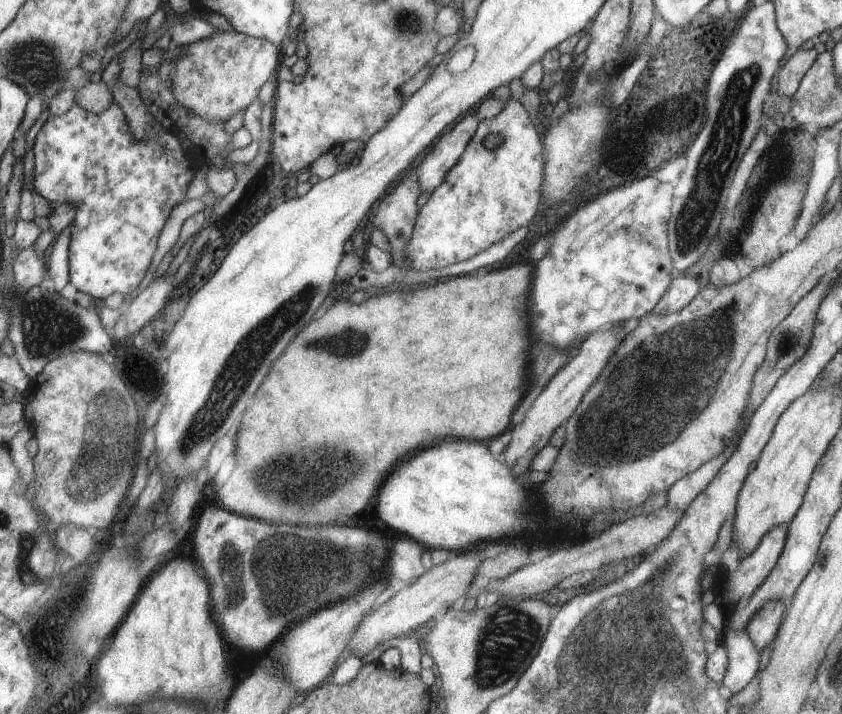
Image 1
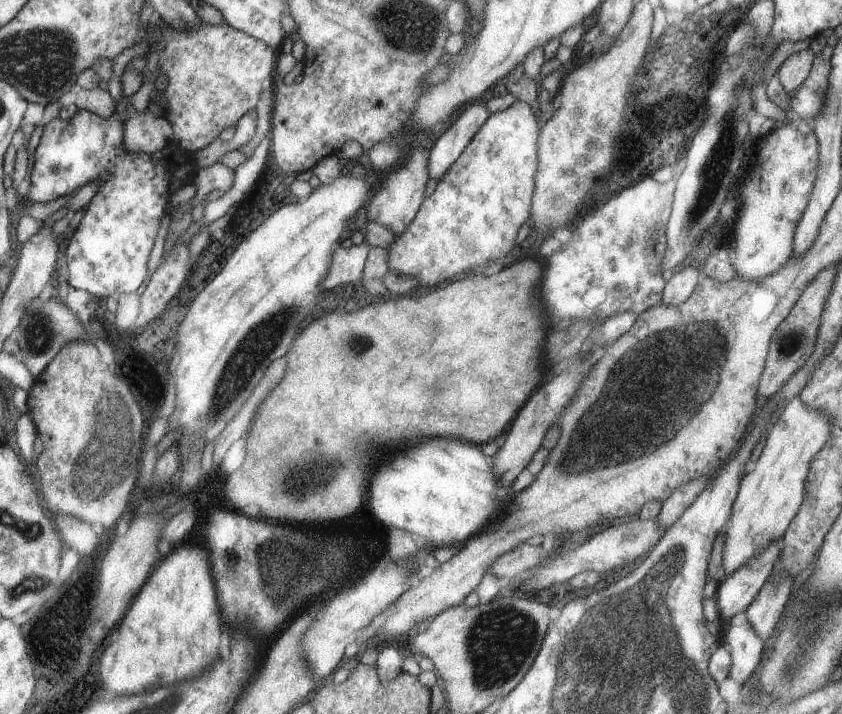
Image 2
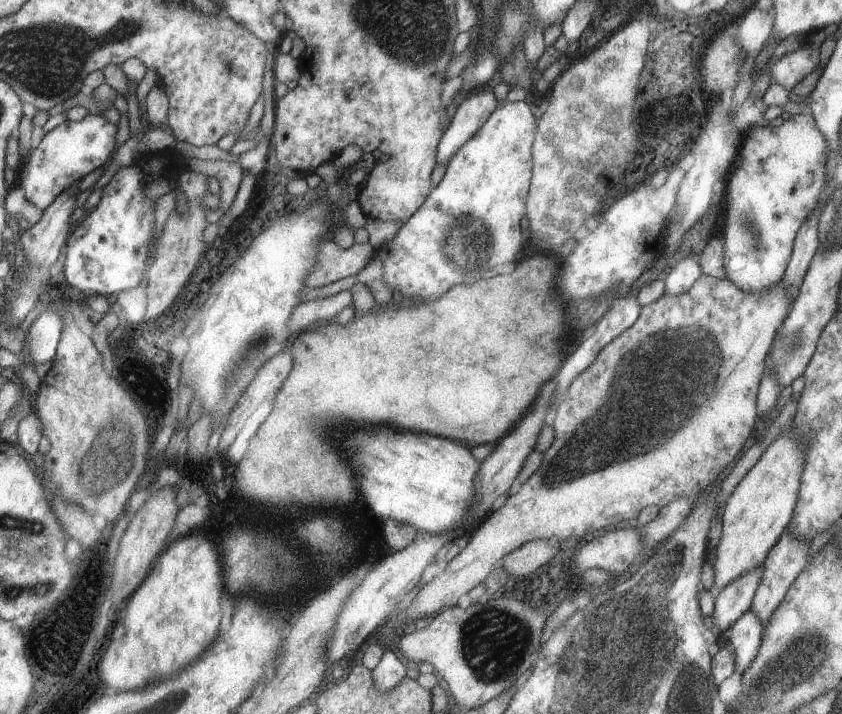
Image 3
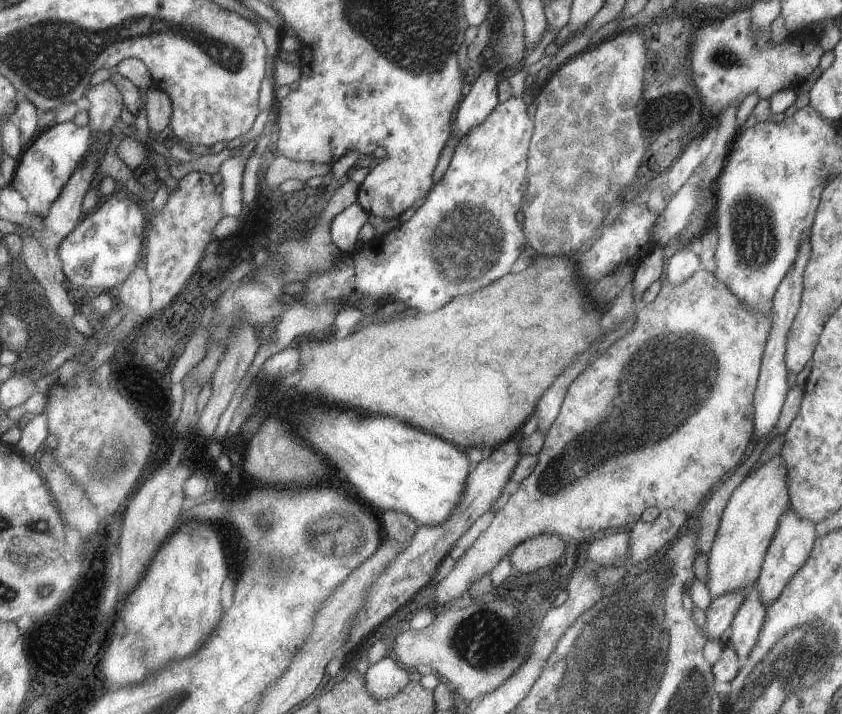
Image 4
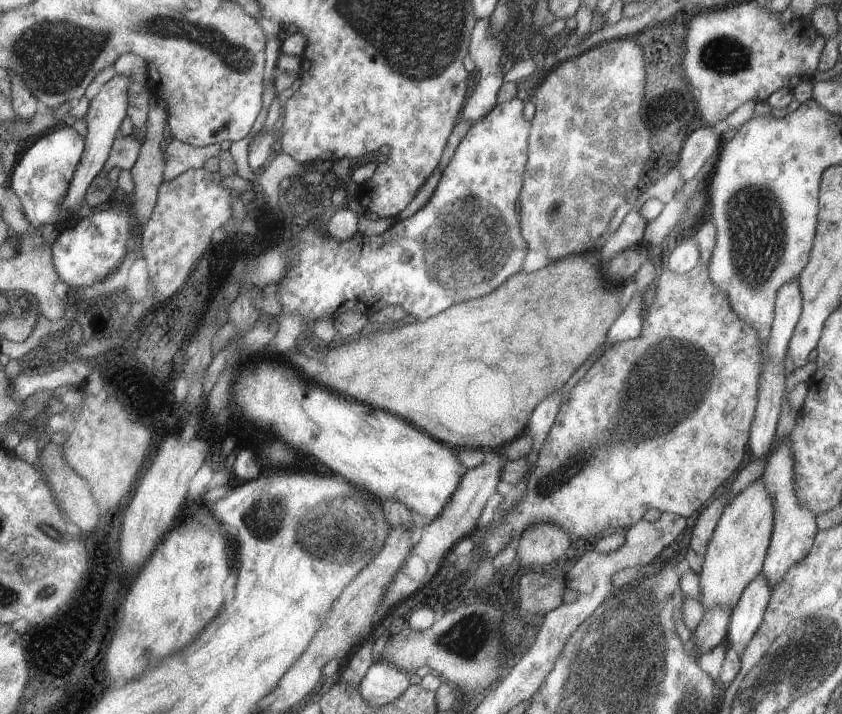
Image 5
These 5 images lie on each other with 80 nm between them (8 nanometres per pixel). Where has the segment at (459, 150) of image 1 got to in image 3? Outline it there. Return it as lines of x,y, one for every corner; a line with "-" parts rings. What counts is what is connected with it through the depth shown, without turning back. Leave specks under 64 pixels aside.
493,84
487,85
457,100
452,110
453,116
449,128
444,132
444,138
440,138
438,146
440,164
448,164
500,105
492,92
492,86

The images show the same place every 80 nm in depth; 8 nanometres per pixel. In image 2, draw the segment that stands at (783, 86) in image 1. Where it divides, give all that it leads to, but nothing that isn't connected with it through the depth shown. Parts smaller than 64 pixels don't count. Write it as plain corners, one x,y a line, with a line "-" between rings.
811,49
802,50
788,56
788,59
780,66
778,78
784,87
784,91
794,92
802,82
808,78
812,64
815,60
815,54

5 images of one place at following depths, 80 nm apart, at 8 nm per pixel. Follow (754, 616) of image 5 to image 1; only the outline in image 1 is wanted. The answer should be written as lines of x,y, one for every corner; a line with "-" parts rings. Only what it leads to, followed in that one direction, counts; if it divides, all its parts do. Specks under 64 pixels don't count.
728,629
724,646
729,660
723,684
733,694
740,692
756,676
760,668
760,651
747,629

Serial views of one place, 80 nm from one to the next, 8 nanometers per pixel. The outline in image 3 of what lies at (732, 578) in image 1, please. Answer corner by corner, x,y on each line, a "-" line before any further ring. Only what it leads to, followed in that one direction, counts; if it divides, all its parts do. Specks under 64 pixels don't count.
763,564
758,568
750,570
748,574
742,574
740,578
732,580
728,586
715,592
714,614
711,618
714,621
714,630
721,634
736,623
736,620
750,609
760,580
764,572

